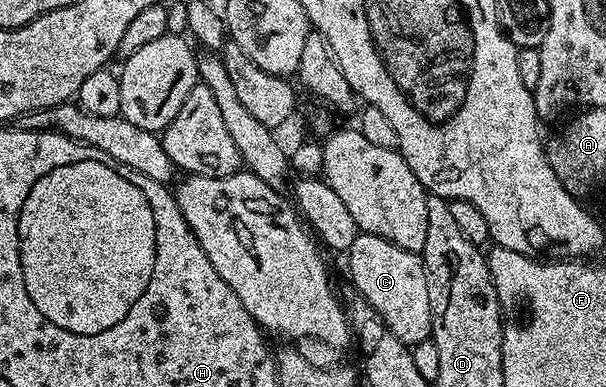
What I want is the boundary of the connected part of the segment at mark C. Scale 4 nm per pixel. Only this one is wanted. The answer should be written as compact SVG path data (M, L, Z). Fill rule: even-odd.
M359 232L356 243L348 250L350 257L350 277L353 288L357 289L370 306L384 319L384 323L405 345L413 346L427 340L431 336L430 300L428 299L428 279L422 258L412 251L404 251L404 247L396 247L396 243L388 243L388 239L380 239L371 233Z

